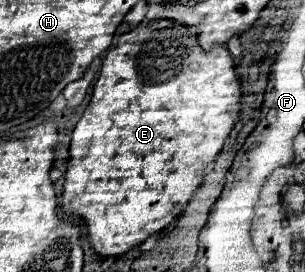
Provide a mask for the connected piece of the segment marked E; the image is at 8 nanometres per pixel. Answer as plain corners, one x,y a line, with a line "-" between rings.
144,20
118,38
118,44
106,54
106,58
102,62
100,76
92,88
90,104
86,106
80,122
74,128
72,142
70,142
70,162
68,162
64,192
62,192
62,208
66,212
78,214
86,220
90,244
98,254
102,254
102,256
124,254
130,248
142,244
150,234
166,228
178,214
182,214
182,210
194,196
196,188
202,184
204,168
214,162
216,154
222,150
224,140
228,138
230,130
234,128
234,124
238,120
240,98
242,98
242,84
234,72
232,54
228,52
228,48
224,44
214,44
210,50
202,50
202,46
198,44
198,34
194,32
192,26
180,26
174,20
150,20
150,22

